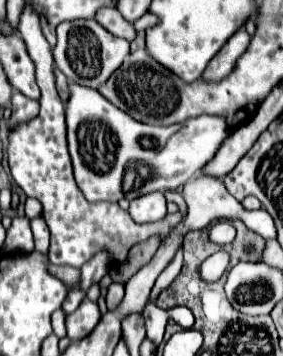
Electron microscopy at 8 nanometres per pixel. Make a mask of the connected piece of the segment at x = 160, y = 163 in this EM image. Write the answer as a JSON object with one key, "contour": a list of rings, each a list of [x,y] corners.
{"contour":[[[70,83],[70,101],[66,103],[66,123],[68,123],[68,149],[74,165],[74,179],[78,189],[84,193],[86,201],[110,201],[136,199],[154,191],[168,191],[182,187],[196,171],[200,171],[218,151],[220,143],[232,133],[222,117],[200,115],[184,121],[176,131],[174,127],[154,127],[134,121],[130,115],[114,107],[96,89]]]}

